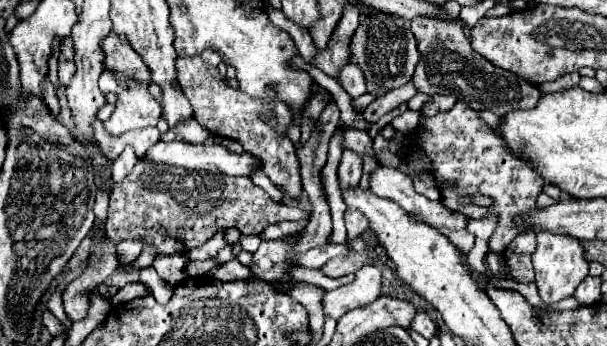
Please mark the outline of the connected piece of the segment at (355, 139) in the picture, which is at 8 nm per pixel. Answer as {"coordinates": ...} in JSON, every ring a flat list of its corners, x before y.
{"coordinates":[[344,126,342,136,344,136,344,142,342,142,344,150,352,150,356,154,366,154,366,152,372,154,372,140,370,140,368,132,356,130,352,126]]}

